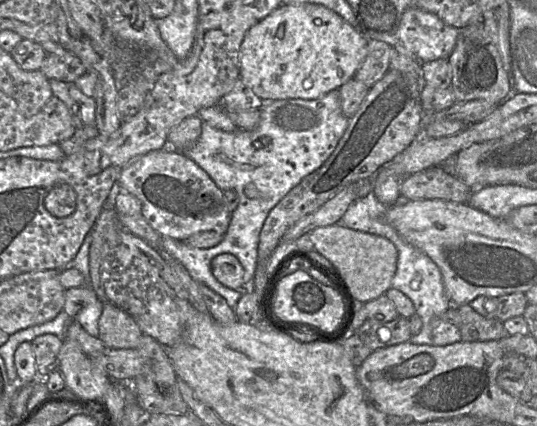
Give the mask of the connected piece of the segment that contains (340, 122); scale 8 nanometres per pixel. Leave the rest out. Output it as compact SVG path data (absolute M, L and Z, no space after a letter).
M338 89L317 99L287 99L264 102L258 125L253 130L237 129L225 132L203 122L198 141L183 153L198 164L222 190L234 190L238 195L238 206L231 214L227 232L223 240L214 247L191 254L198 258L214 258L217 254L228 253L237 257L244 268L244 285L250 286L254 278L258 261L259 236L269 212L298 185L301 180L320 168L335 150L345 133L349 118L342 111L341 97Z

